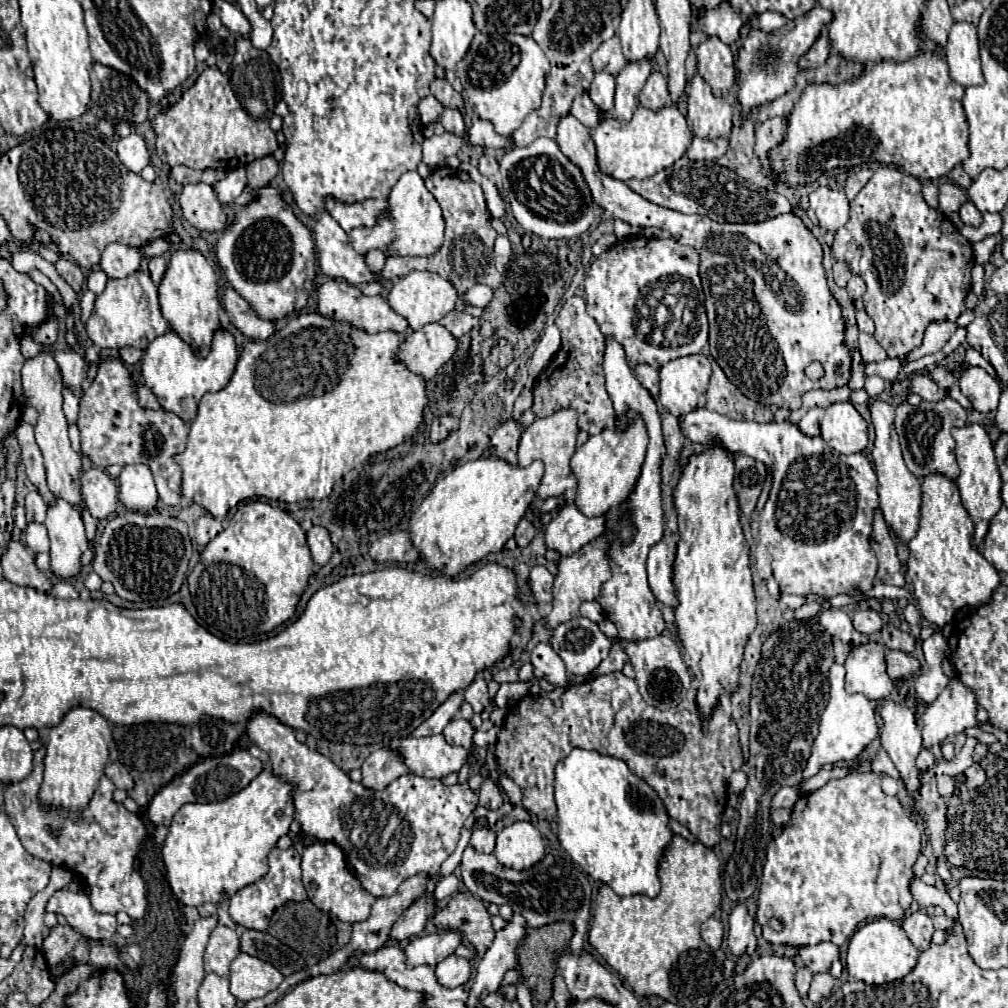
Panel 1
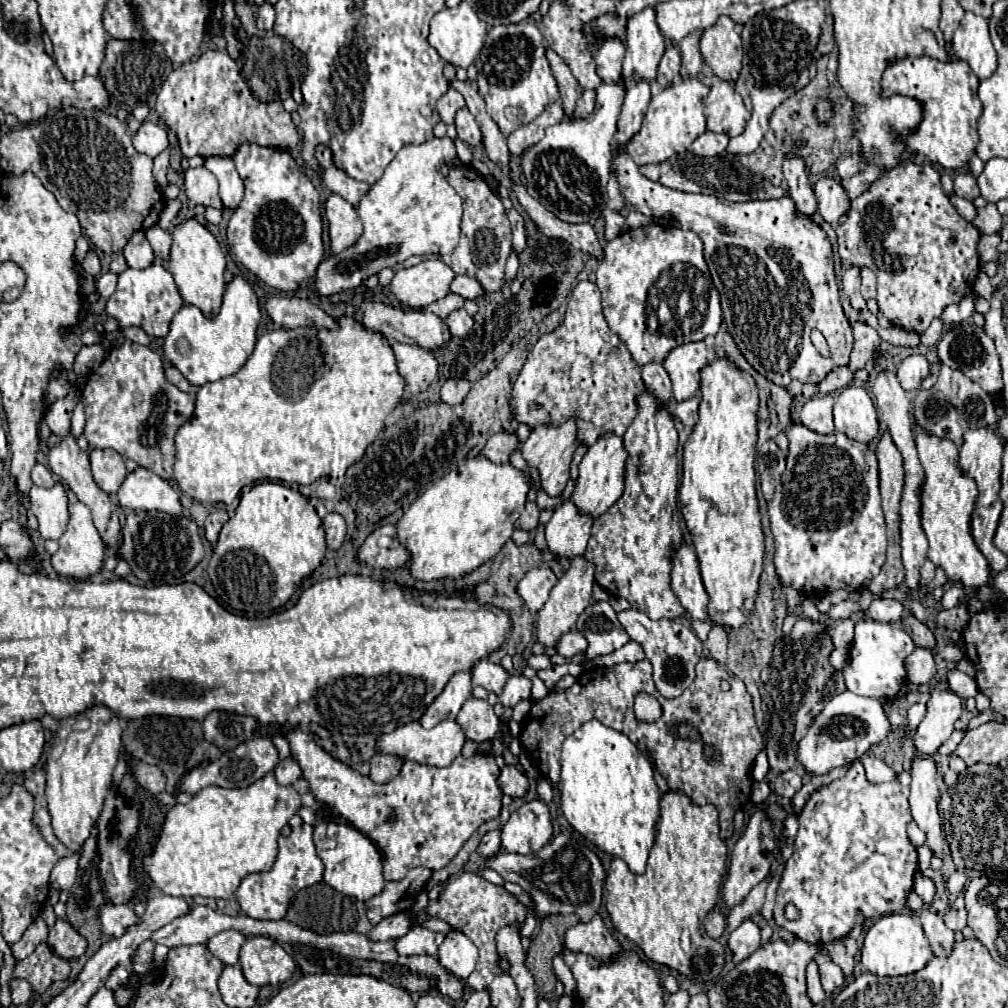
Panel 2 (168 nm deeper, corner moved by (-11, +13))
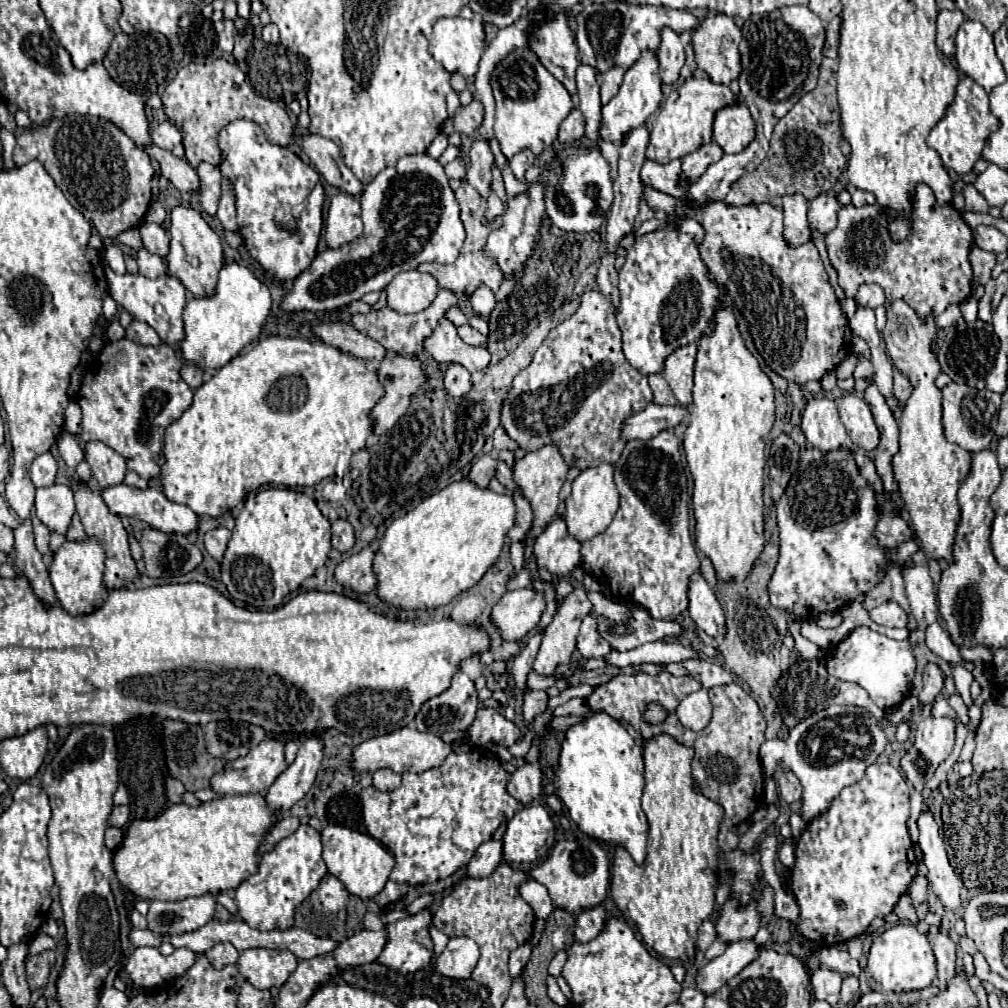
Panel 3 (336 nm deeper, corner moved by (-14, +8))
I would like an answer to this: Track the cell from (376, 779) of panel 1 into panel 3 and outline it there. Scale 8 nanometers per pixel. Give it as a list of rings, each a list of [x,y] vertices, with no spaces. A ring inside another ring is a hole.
[[[379,769],[373,773],[373,785],[379,791],[393,791],[395,787],[399,787],[399,783],[401,783],[401,775],[391,769]]]

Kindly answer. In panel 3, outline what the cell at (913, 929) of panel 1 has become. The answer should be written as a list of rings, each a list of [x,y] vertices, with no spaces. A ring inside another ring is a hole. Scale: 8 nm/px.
[[[937,931],[931,933],[931,943],[933,943],[933,953],[937,957],[937,975],[939,975],[939,985],[945,987],[945,983],[955,975],[955,961],[957,961],[957,945],[955,941],[945,933]]]

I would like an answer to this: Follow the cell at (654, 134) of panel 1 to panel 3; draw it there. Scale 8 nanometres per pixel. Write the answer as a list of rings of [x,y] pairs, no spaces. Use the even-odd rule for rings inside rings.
[[[687,79],[679,89],[669,93],[659,113],[655,115],[651,141],[647,147],[647,159],[657,163],[669,163],[673,159],[683,159],[701,143],[709,143],[715,111],[733,101],[737,101],[737,97],[729,91],[727,85],[717,85],[711,79]]]

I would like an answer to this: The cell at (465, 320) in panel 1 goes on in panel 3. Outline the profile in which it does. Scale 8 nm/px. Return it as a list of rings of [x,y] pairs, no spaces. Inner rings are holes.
[[[461,325],[461,327],[457,327],[457,331],[459,331],[459,337],[461,337],[467,345],[481,345],[481,343],[483,343],[483,335],[481,335],[477,329],[469,327],[469,325]]]

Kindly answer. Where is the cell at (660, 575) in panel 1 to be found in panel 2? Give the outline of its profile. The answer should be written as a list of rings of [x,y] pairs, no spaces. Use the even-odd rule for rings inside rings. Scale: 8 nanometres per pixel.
[[[684,542],[682,548],[674,554],[672,590],[694,620],[708,620],[708,592],[704,590],[698,558],[690,542]]]

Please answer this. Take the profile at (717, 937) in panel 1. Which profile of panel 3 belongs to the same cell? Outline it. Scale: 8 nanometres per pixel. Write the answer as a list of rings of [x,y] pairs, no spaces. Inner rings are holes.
[[[703,921],[701,927],[699,927],[699,937],[697,937],[697,947],[701,953],[707,951],[707,947],[715,941],[717,937],[717,931],[715,931],[715,923],[713,921]]]

